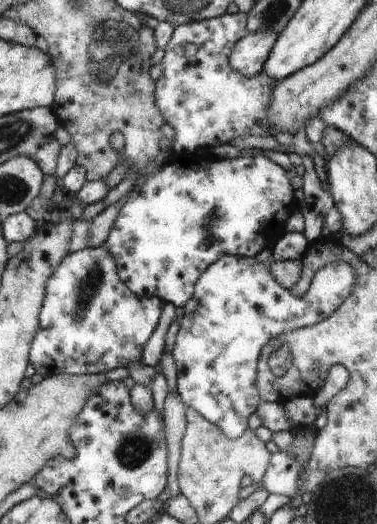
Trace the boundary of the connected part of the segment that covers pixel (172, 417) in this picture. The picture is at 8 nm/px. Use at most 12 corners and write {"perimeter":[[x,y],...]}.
{"perimeter":[[178,391],[165,398],[167,488],[180,494],[177,468],[188,407]]}

